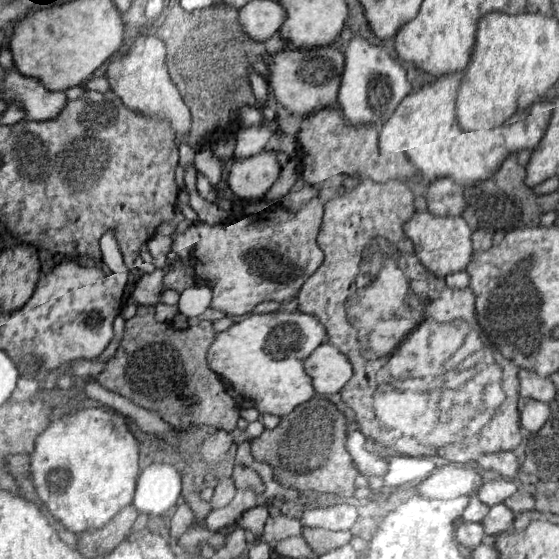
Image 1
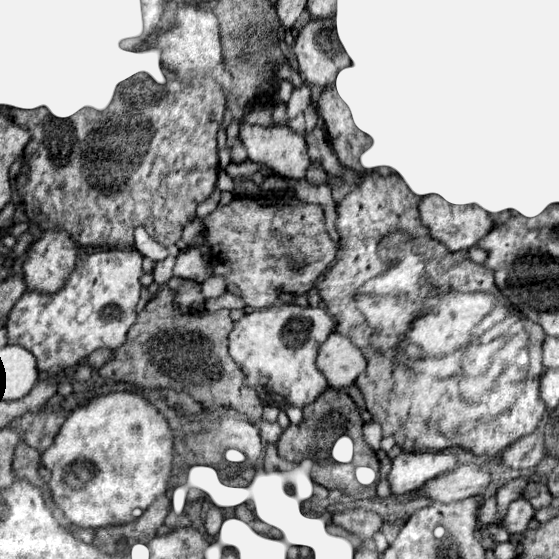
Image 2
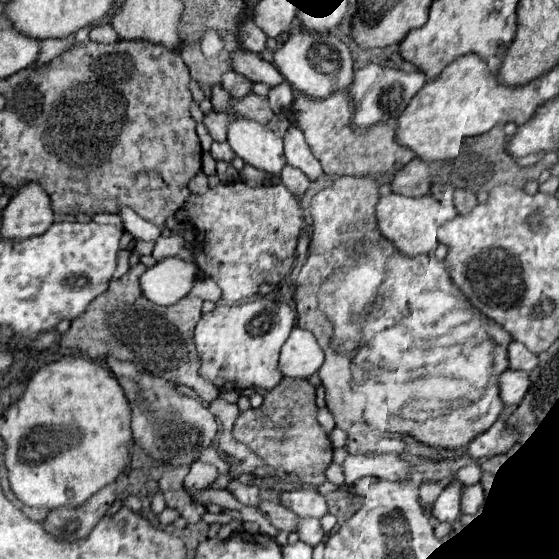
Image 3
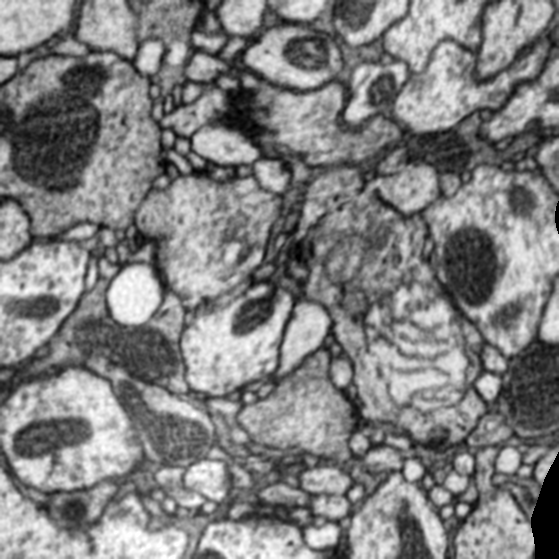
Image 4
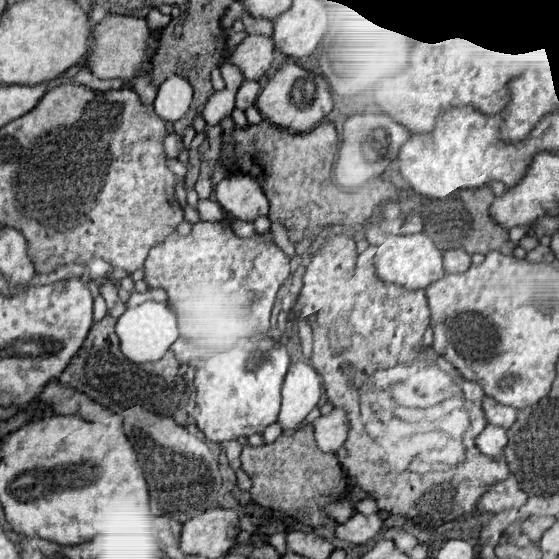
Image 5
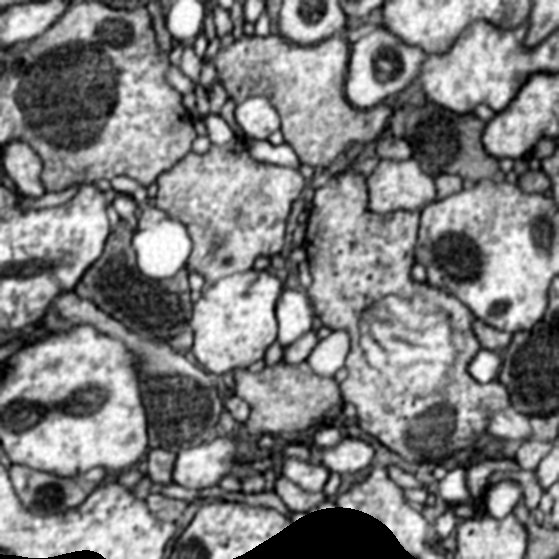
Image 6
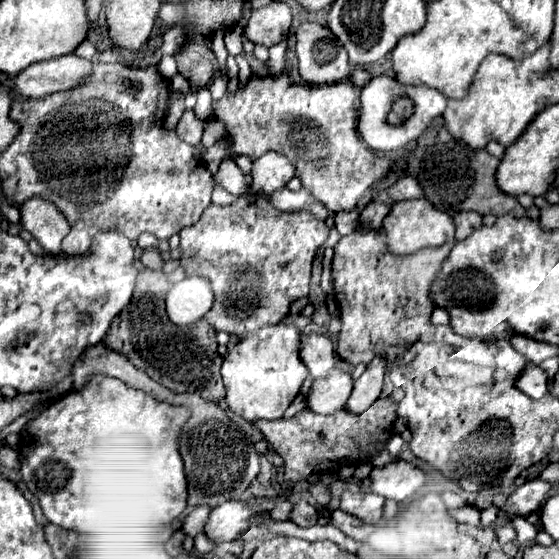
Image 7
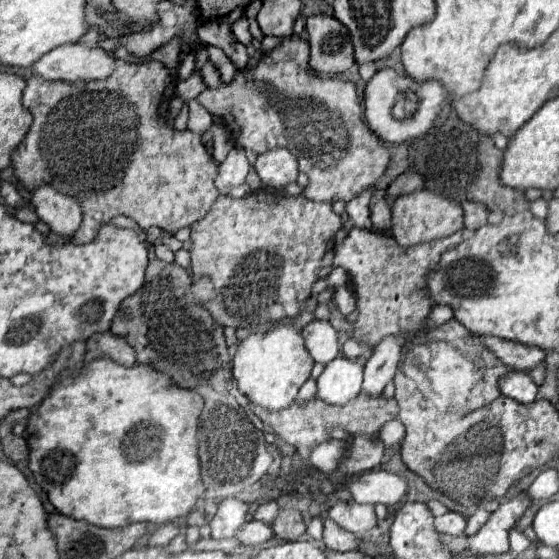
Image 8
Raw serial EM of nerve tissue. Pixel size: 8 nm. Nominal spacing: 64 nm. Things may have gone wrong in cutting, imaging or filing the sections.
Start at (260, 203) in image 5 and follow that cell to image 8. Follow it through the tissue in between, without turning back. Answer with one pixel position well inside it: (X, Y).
(277, 167)

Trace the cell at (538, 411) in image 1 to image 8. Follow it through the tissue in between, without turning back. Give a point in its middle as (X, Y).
(519, 386)

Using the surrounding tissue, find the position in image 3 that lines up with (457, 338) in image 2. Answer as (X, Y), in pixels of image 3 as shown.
(421, 335)

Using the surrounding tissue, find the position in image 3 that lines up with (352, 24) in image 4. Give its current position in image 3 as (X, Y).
(364, 32)

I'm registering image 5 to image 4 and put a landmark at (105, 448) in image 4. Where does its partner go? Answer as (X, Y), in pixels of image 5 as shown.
(104, 496)

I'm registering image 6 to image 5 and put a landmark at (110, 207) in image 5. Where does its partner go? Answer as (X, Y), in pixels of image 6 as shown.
(122, 126)

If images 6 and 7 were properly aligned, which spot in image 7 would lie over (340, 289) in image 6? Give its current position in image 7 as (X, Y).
(368, 333)

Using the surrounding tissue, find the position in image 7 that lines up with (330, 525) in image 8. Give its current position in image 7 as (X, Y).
(340, 516)

